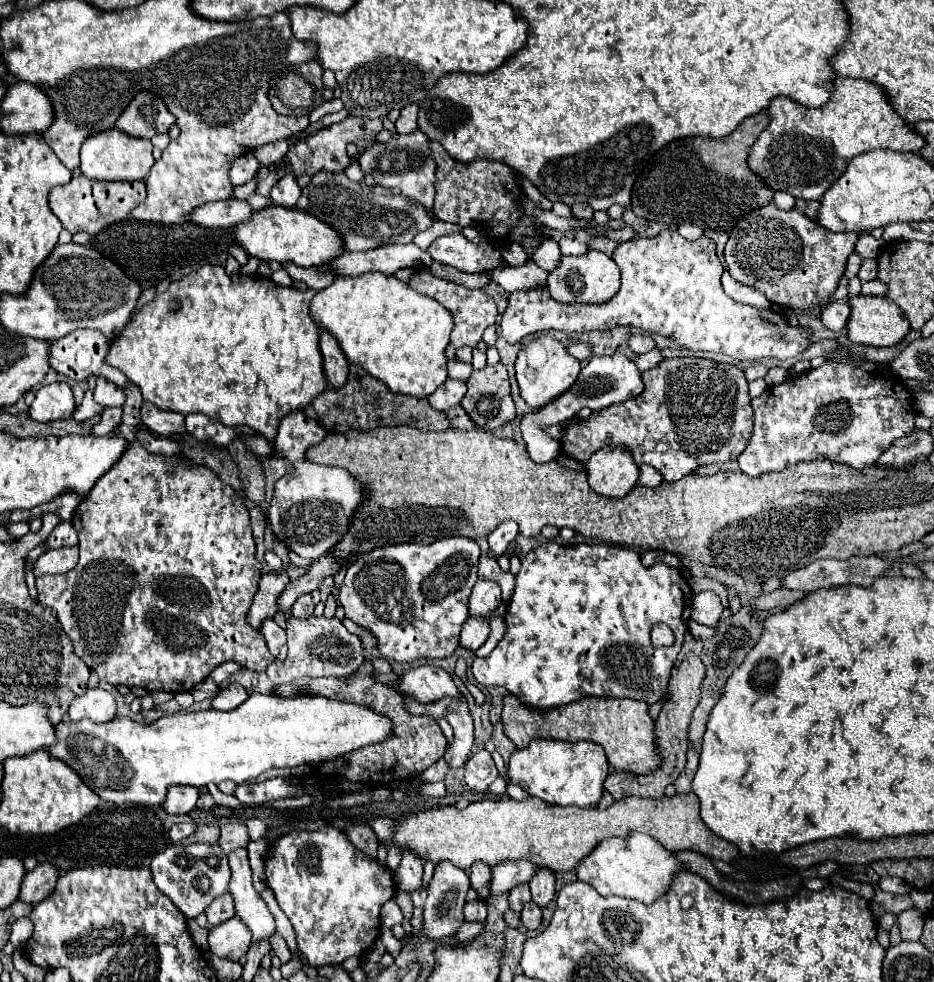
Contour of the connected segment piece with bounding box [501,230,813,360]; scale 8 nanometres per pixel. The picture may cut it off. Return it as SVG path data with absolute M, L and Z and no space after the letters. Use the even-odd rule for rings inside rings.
M663 230L655 238L635 238L621 242L615 252L613 260L621 270L621 288L619 292L603 302L603 304L563 304L557 302L547 286L531 288L531 290L515 290L509 296L509 306L501 318L501 336L515 344L521 338L541 332L541 330L561 330L561 332L591 332L591 330L611 330L615 326L639 328L651 334L663 334L677 342L679 346L695 352L723 352L735 360L761 360L761 358L797 358L805 352L811 344L813 330L807 326L793 326L789 318L781 312L761 310L747 304L739 304L731 300L721 288L721 274L725 272L715 242L701 236L695 242L685 240L677 232Z

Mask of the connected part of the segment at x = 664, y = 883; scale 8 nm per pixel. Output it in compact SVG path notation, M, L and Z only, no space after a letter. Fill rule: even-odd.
M629 832L629 836L611 836L599 842L597 848L593 848L593 852L577 866L577 878L589 882L601 896L613 894L651 904L669 888L671 876L681 868L683 866L675 860L675 856L661 848L661 844L657 844L651 836Z

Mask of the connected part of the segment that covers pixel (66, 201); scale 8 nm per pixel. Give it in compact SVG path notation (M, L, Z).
M85 176L73 178L65 186L57 186L49 192L49 206L53 214L59 216L65 230L71 234L87 232L97 234L109 224L121 222L129 216L129 212L139 206L147 196L147 186L143 180L135 182L103 182L103 180L89 180Z

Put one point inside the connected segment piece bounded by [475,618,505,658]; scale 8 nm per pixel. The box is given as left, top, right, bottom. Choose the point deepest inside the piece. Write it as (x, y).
(497, 624)

